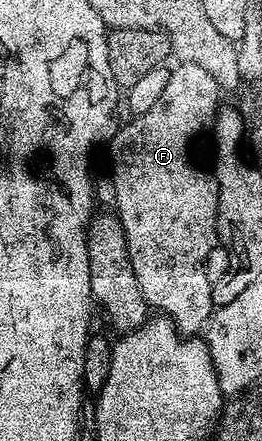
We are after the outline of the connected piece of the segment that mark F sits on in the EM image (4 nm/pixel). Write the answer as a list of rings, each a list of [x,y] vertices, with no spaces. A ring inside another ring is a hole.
[[[178,63],[168,77],[168,86],[160,93],[160,101],[142,115],[134,115],[131,123],[117,128],[108,144],[110,175],[114,178],[114,203],[124,237],[128,241],[128,257],[140,281],[147,308],[156,310],[174,322],[182,333],[198,333],[214,314],[214,287],[206,276],[206,258],[218,243],[218,183],[209,170],[194,164],[190,146],[202,130],[209,128],[218,112],[220,88],[204,69],[191,63]]]

